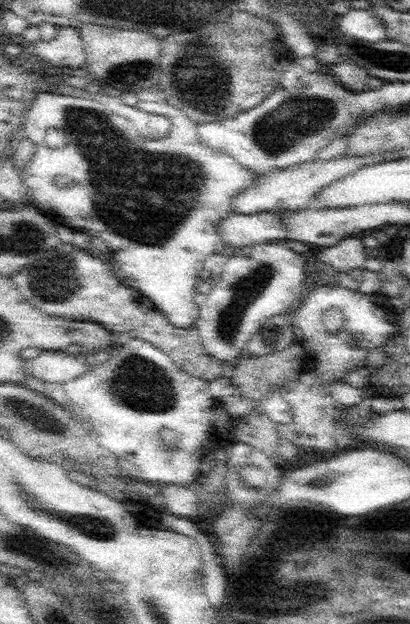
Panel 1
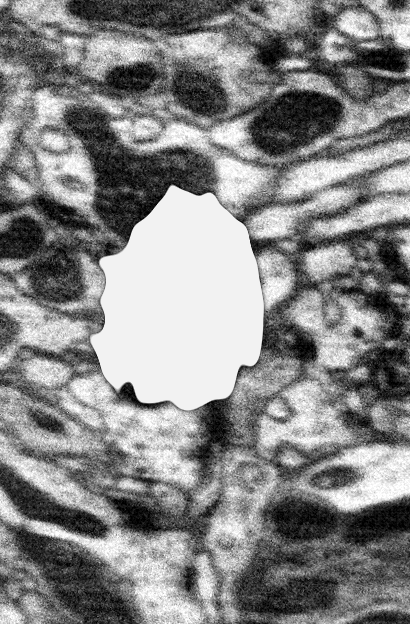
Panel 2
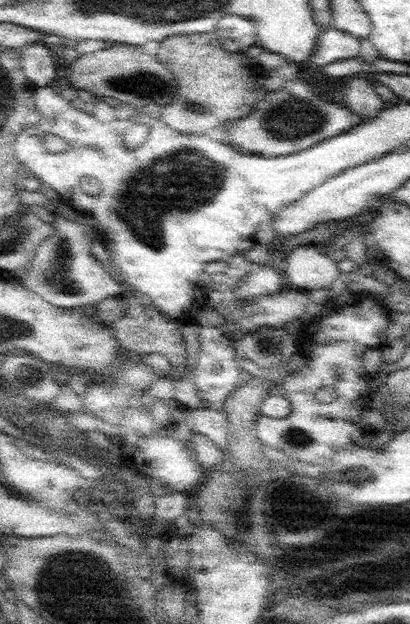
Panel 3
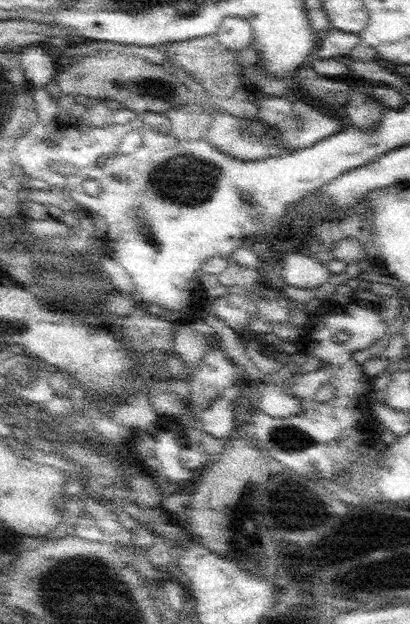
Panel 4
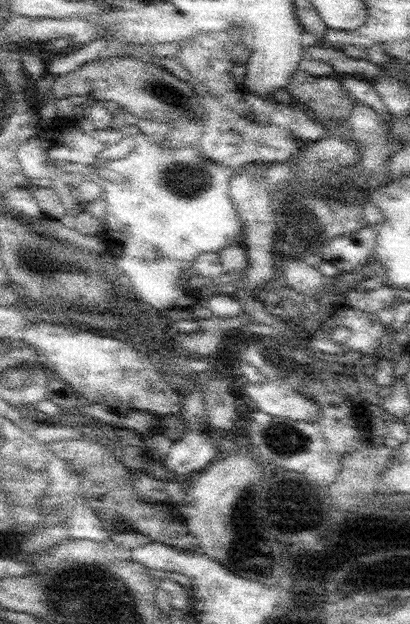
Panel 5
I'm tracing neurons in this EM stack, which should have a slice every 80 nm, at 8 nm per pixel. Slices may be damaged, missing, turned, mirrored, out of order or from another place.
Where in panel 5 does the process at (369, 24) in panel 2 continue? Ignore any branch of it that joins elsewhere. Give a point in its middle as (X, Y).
(343, 8)

